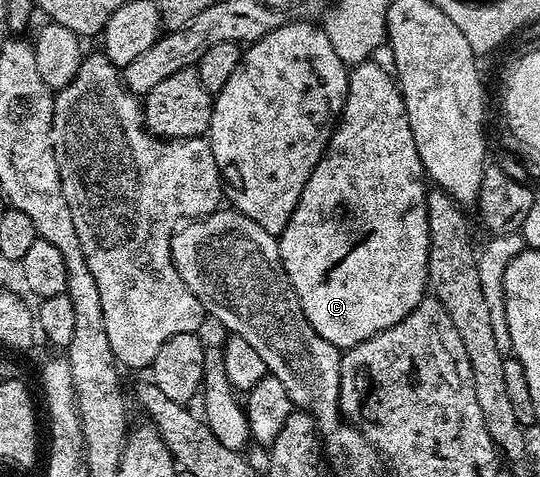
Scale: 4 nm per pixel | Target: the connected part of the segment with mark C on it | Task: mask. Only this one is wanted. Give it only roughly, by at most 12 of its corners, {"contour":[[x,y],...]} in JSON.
{"contour":[[396,79],[343,113],[278,235],[340,350],[428,293],[421,156]]}

